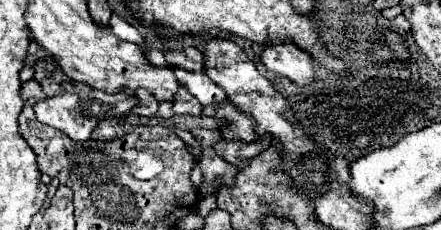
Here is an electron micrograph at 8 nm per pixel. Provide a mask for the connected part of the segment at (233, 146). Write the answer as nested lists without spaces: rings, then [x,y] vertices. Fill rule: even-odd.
[[[262,137],[260,141],[256,143],[244,143],[244,141],[228,141],[228,139],[222,139],[220,143],[214,145],[214,151],[218,153],[218,157],[222,157],[224,161],[236,165],[238,171],[244,169],[244,165],[248,161],[252,161],[254,157],[258,157],[264,149],[270,147],[270,137]]]

